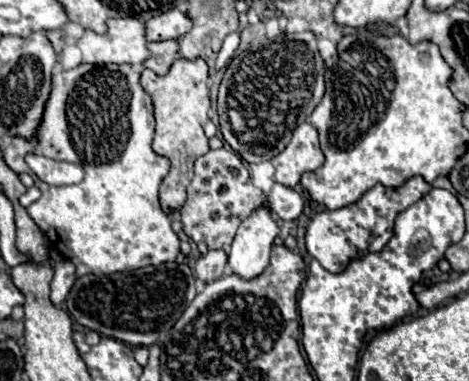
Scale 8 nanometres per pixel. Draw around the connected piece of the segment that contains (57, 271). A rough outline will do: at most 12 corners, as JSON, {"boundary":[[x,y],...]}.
{"boundary":[[70,261],[54,263],[52,303],[60,305],[76,279]]}

